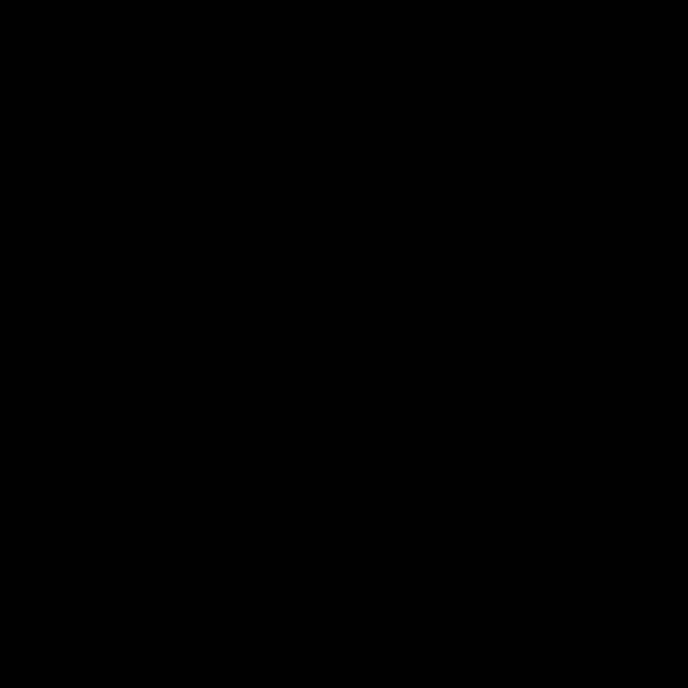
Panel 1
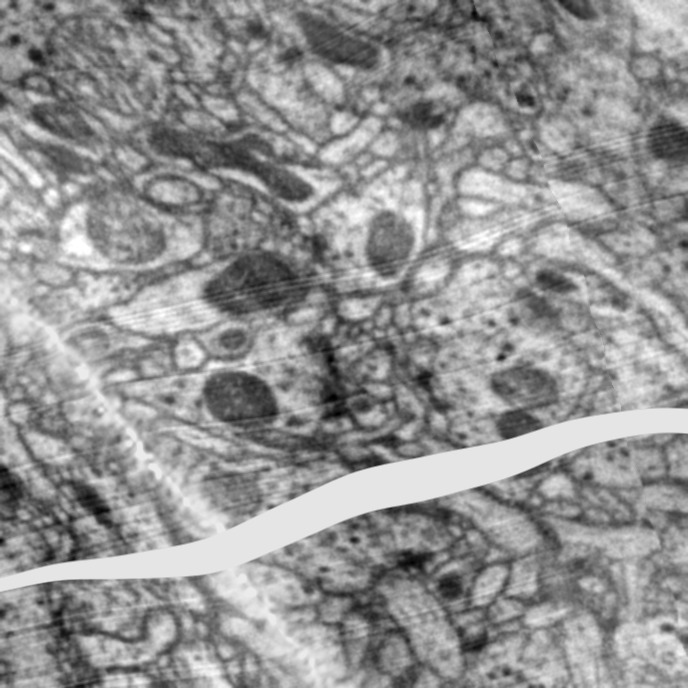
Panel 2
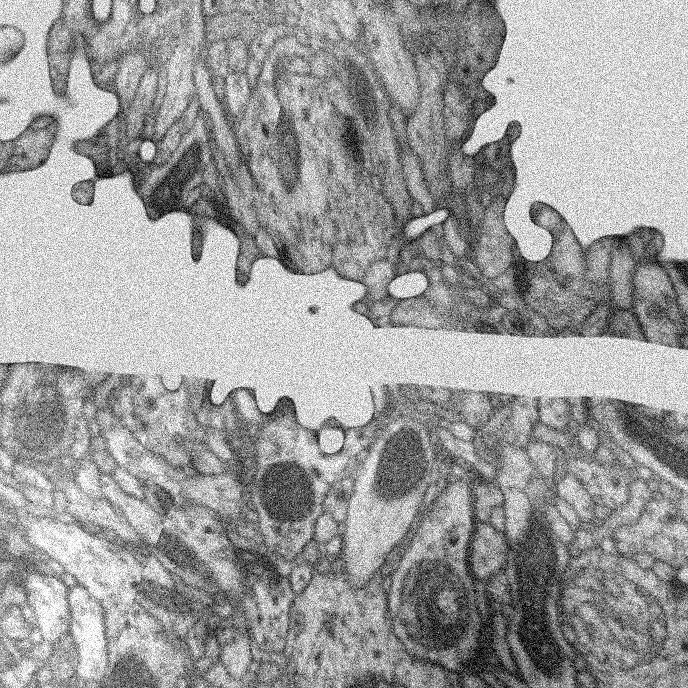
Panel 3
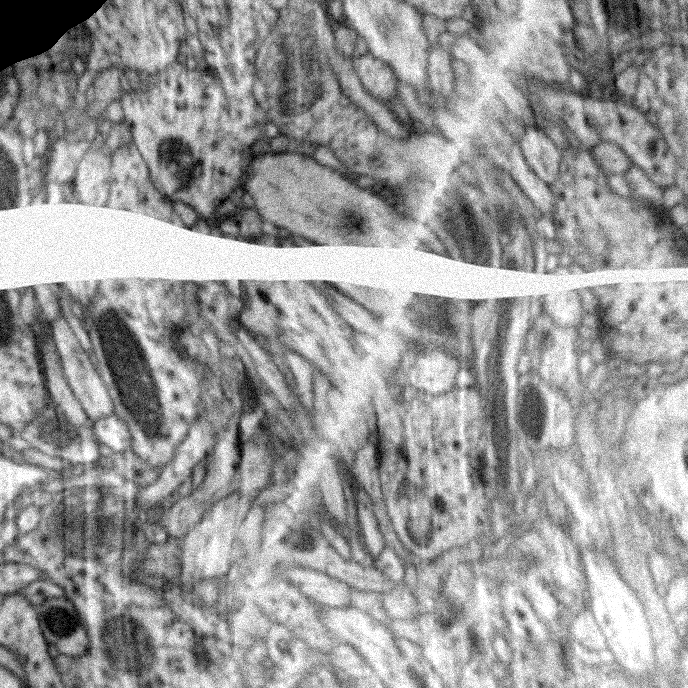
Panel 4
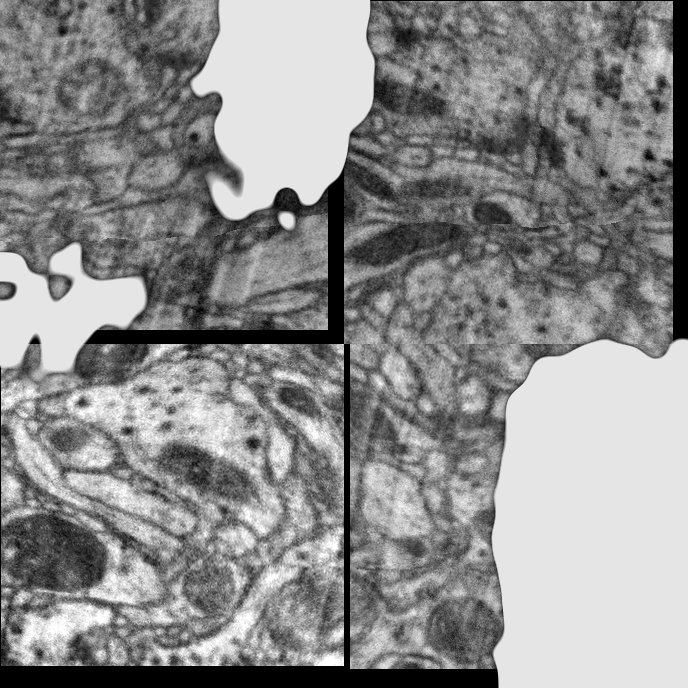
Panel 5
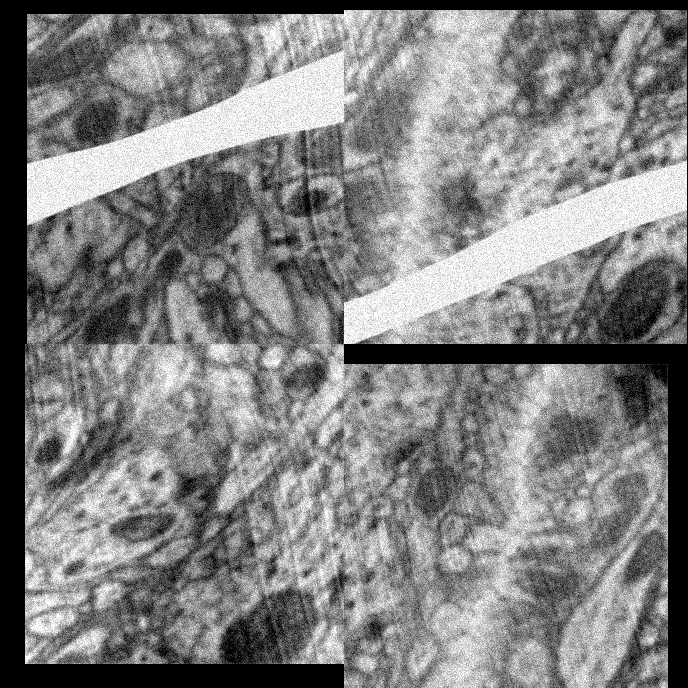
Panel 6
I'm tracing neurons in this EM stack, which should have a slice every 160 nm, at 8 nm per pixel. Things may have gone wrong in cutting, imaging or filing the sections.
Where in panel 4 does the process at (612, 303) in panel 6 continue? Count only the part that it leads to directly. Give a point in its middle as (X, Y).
(91, 180)

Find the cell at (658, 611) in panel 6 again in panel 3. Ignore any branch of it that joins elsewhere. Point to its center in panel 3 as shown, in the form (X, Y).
(378, 283)

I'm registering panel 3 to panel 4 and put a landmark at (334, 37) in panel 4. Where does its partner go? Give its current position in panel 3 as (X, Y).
(485, 603)

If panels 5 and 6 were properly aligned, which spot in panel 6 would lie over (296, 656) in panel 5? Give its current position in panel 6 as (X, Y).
(223, 248)

